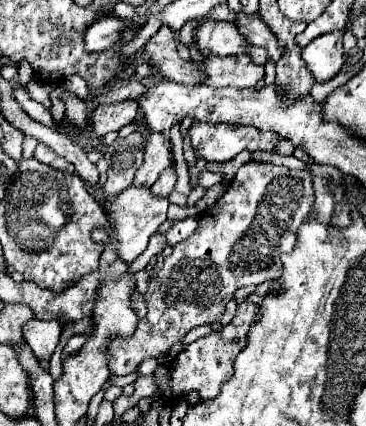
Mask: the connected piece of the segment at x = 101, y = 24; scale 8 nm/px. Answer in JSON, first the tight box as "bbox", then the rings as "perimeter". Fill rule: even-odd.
{"bbox":[85,16,125,52],"perimeter":[[[103,16],[93,26],[89,26],[89,30],[85,32],[85,48],[89,52],[109,50],[111,46],[115,46],[117,38],[121,36],[123,26],[125,26],[125,20],[113,18],[113,16],[109,16],[109,18]]]}

